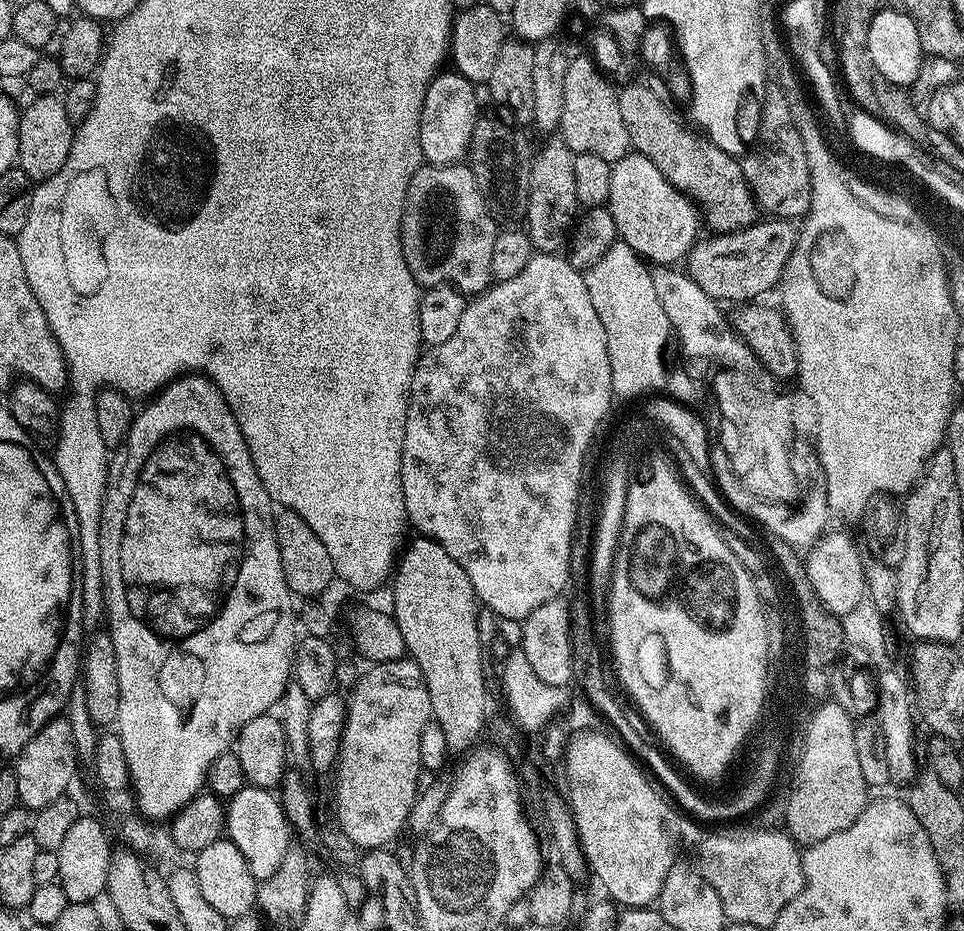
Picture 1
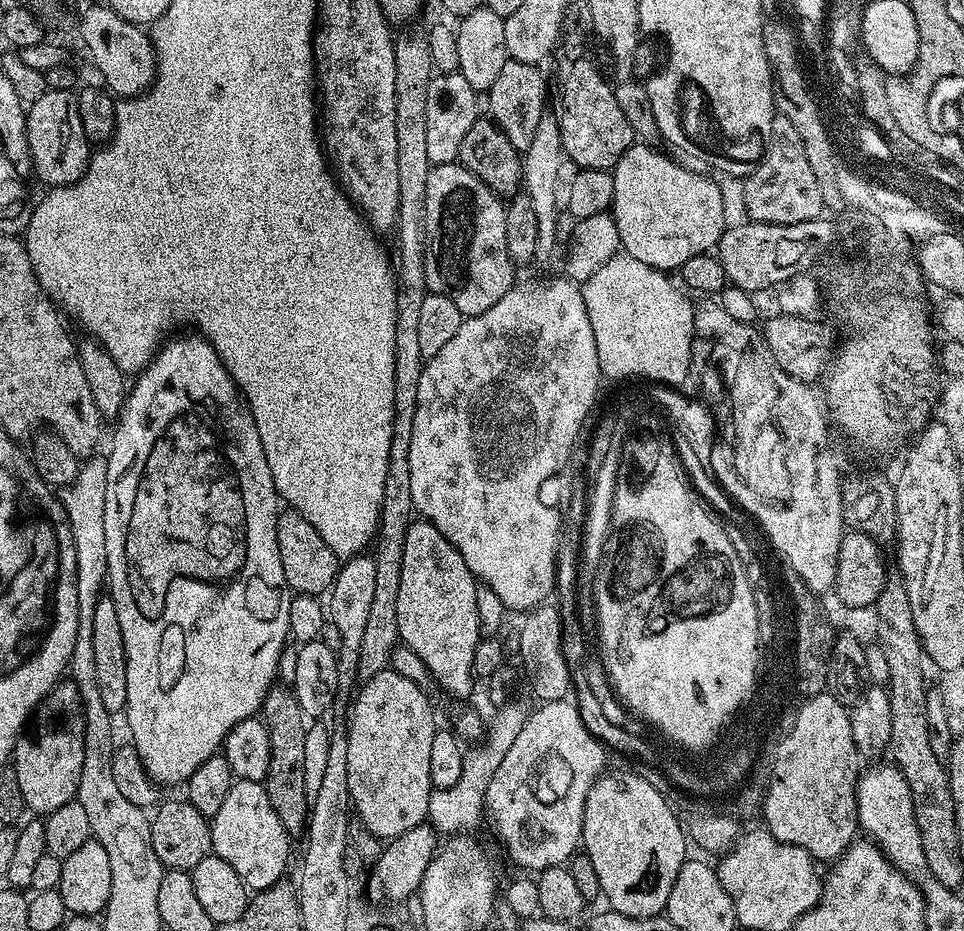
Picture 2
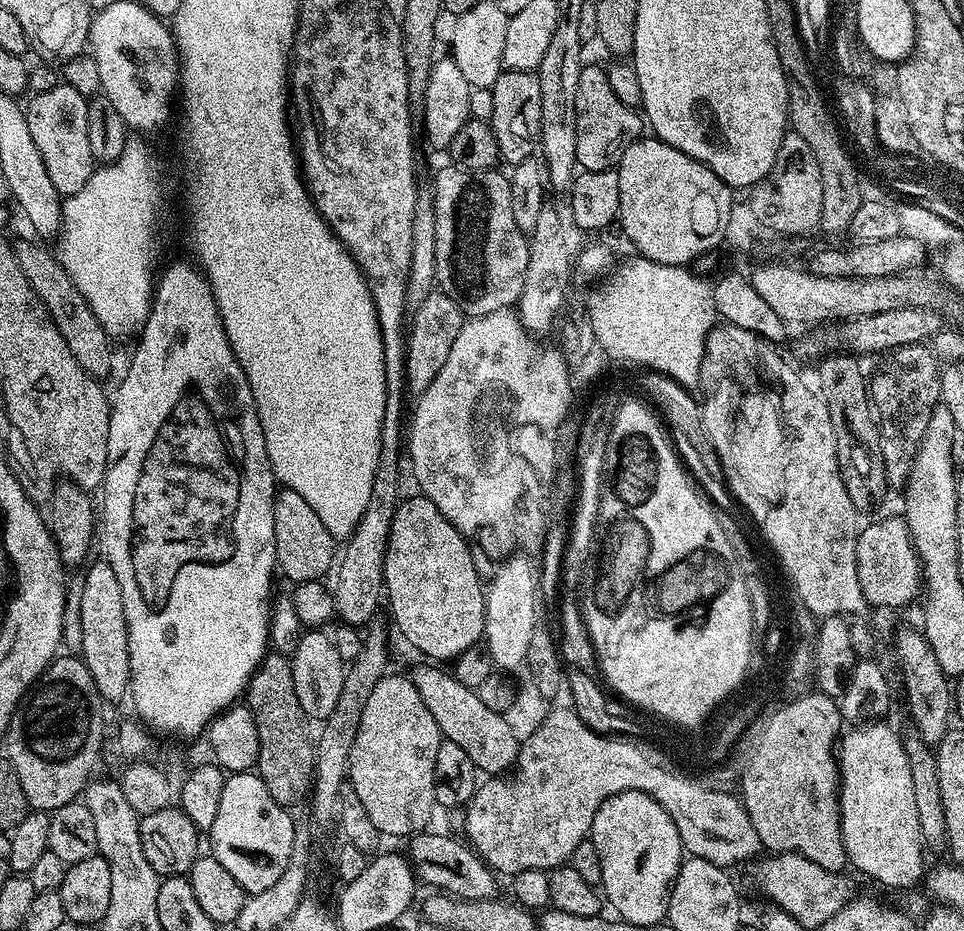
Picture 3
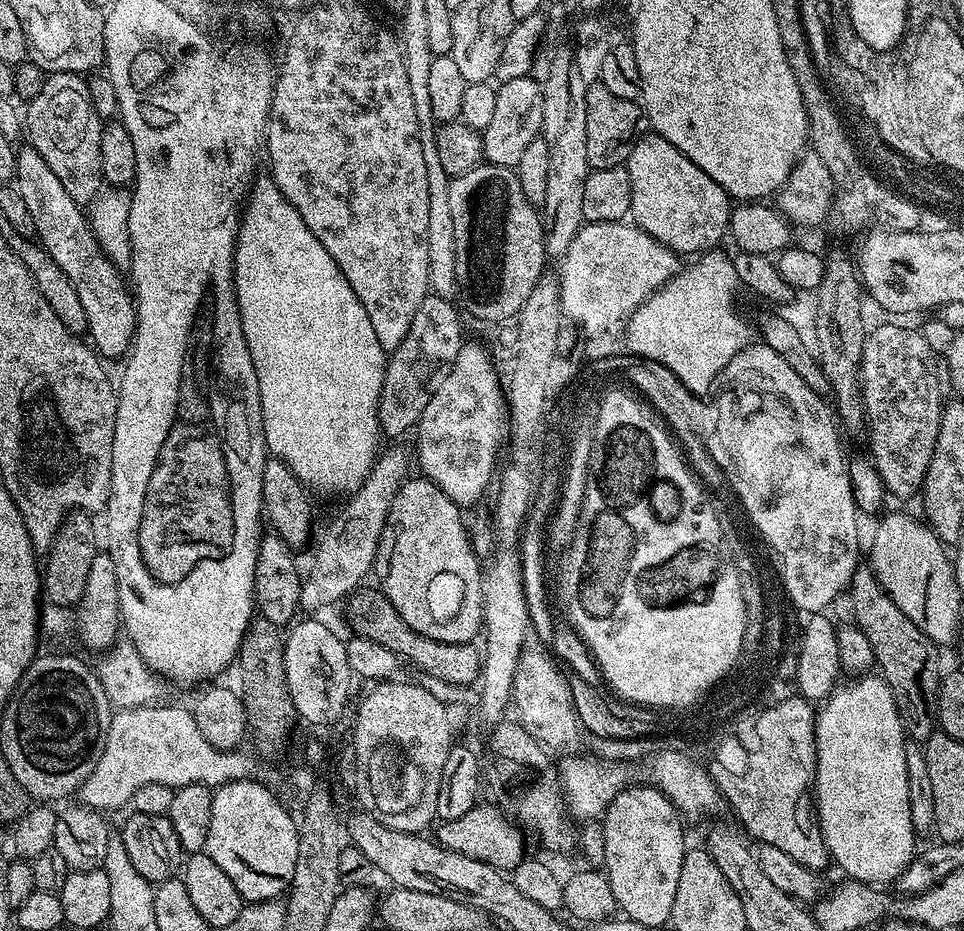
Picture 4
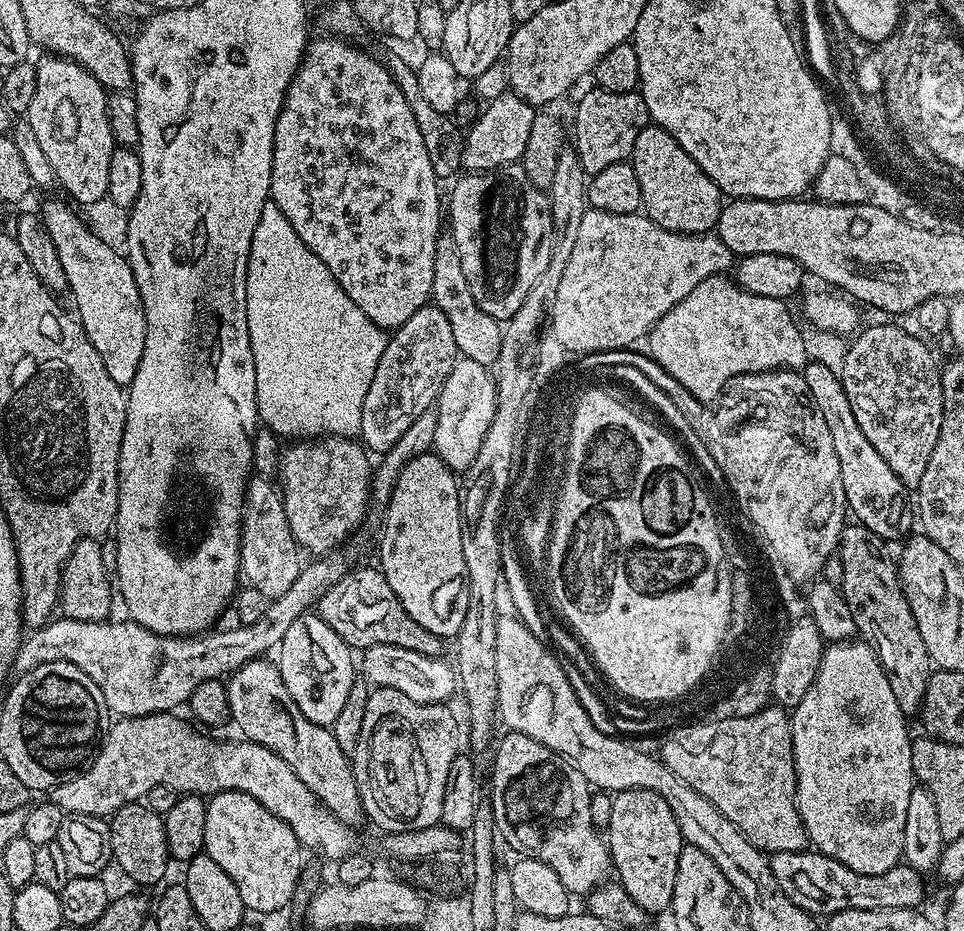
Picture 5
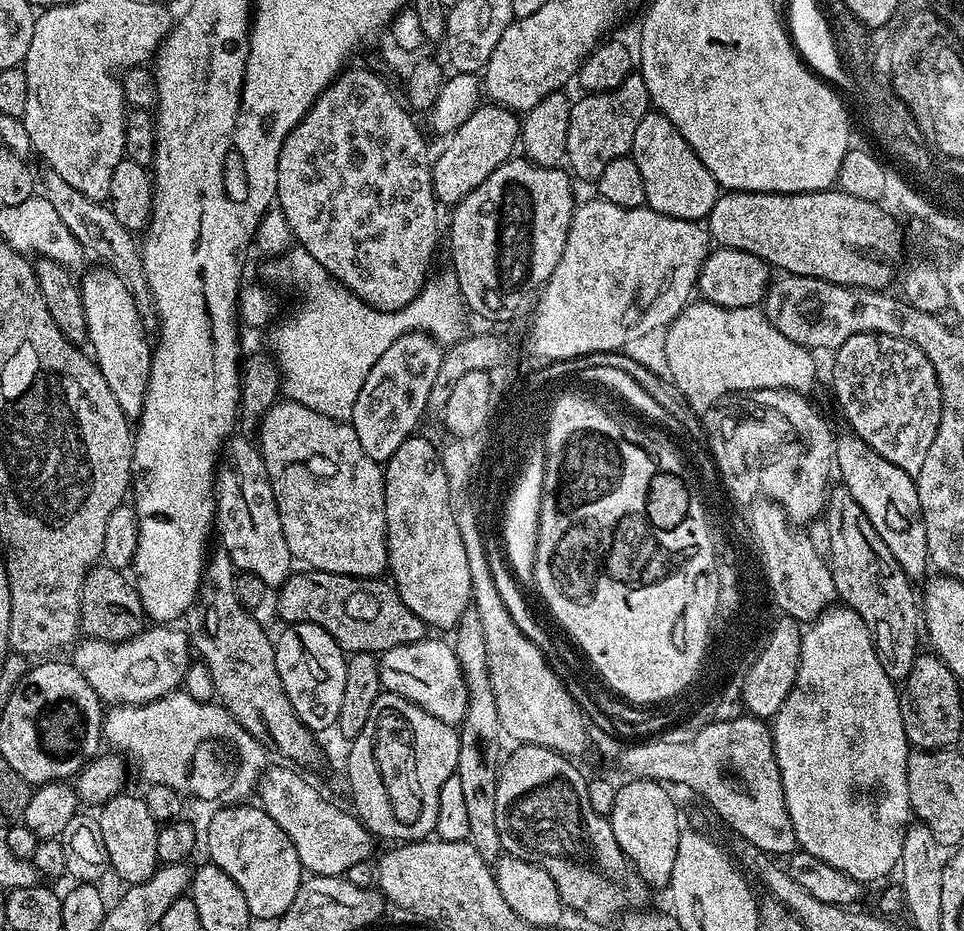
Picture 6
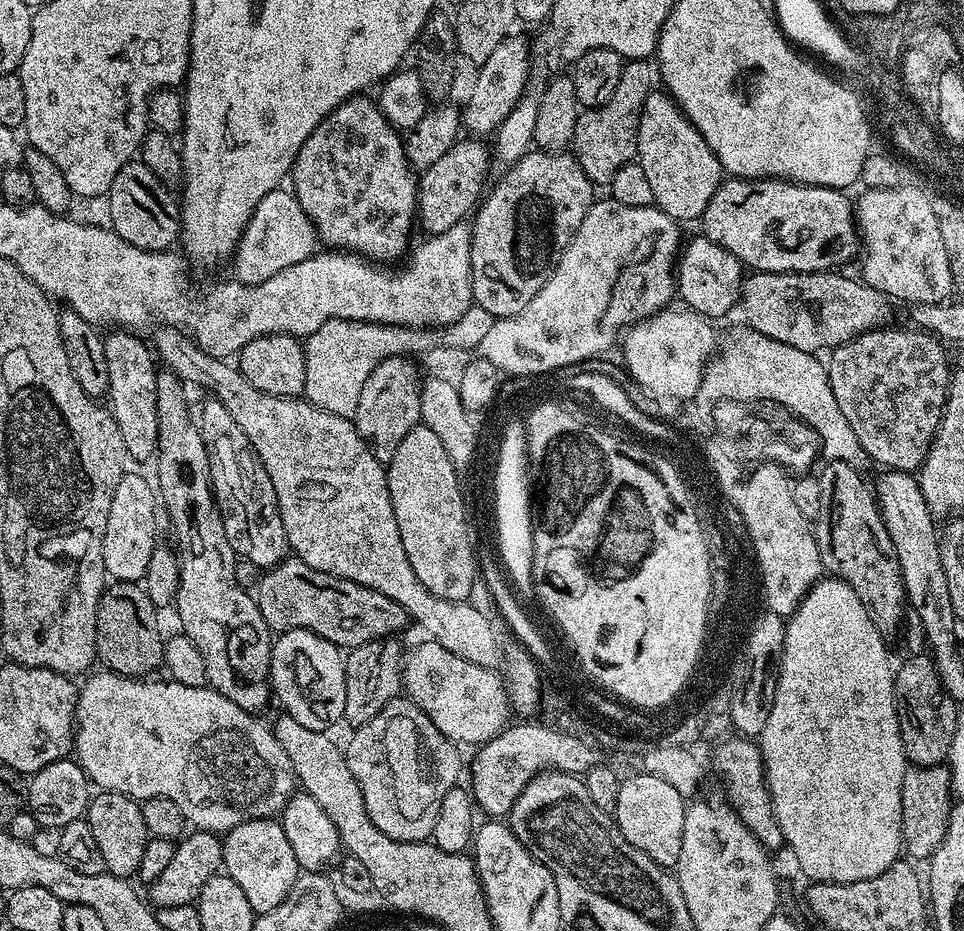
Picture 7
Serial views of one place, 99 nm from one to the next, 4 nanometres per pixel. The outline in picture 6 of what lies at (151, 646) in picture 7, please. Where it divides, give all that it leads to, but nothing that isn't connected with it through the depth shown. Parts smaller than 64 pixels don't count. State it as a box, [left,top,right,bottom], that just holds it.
[80,563,146,642]

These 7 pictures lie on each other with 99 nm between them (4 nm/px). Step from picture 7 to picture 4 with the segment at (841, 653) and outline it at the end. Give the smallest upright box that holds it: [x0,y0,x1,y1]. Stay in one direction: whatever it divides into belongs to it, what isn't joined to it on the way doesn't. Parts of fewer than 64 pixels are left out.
[814,674,918,886]

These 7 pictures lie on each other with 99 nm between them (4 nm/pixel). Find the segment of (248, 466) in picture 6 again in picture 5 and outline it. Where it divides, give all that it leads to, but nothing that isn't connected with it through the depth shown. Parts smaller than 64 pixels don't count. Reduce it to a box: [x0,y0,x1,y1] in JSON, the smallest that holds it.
[240,477,302,602]

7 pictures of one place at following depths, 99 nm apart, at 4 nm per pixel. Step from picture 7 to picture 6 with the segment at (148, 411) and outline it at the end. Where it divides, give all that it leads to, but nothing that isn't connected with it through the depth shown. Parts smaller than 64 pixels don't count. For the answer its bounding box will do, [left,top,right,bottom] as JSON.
[79,267,153,422]

